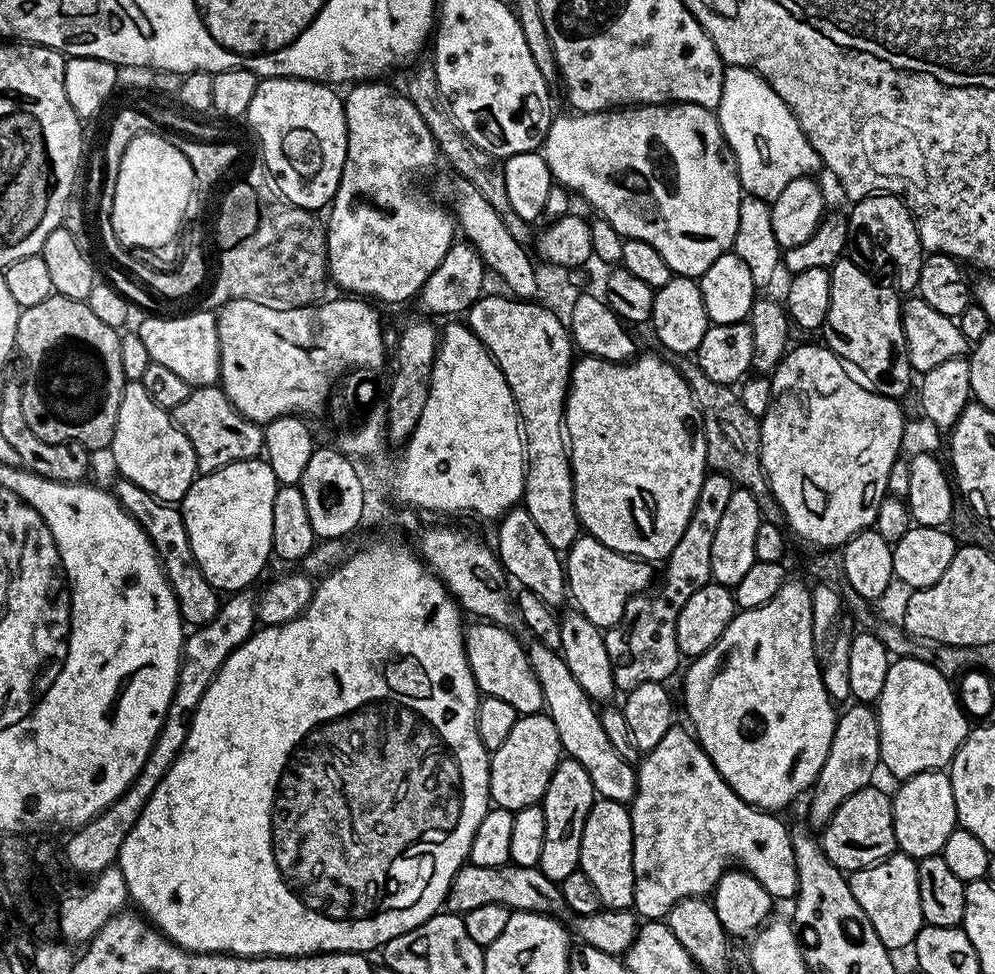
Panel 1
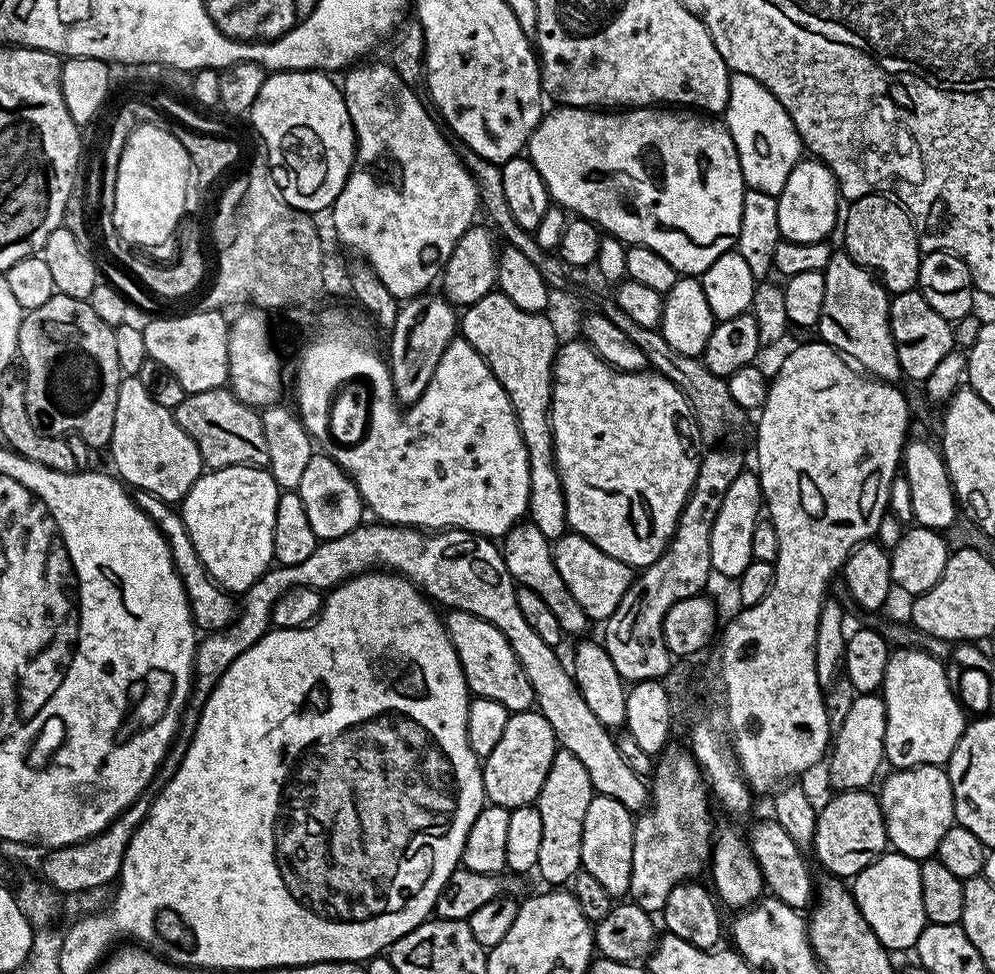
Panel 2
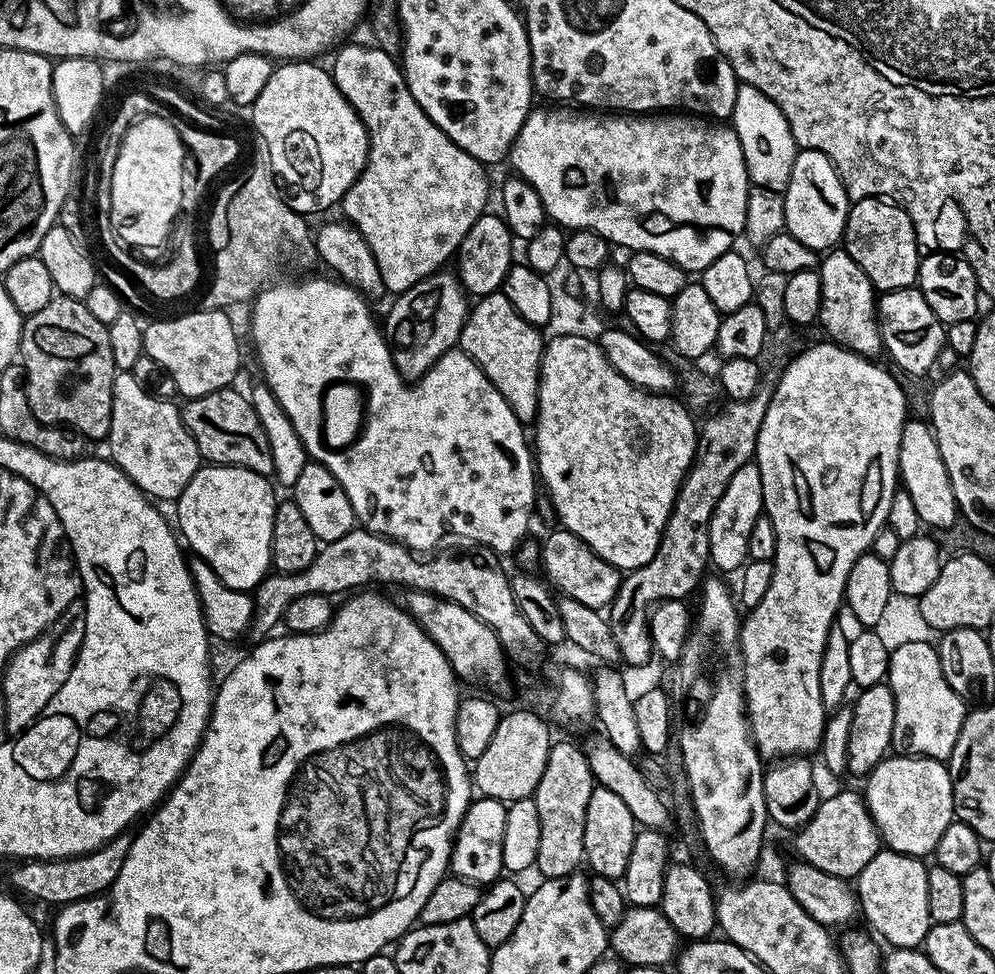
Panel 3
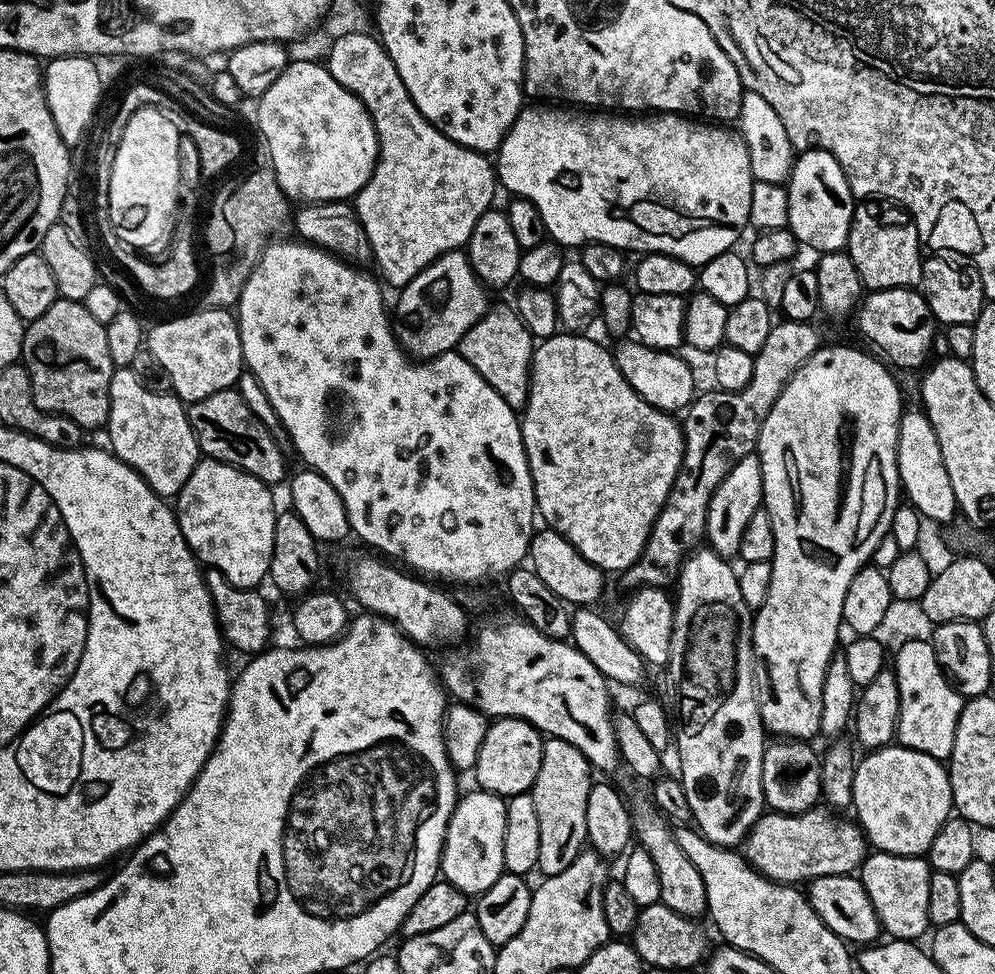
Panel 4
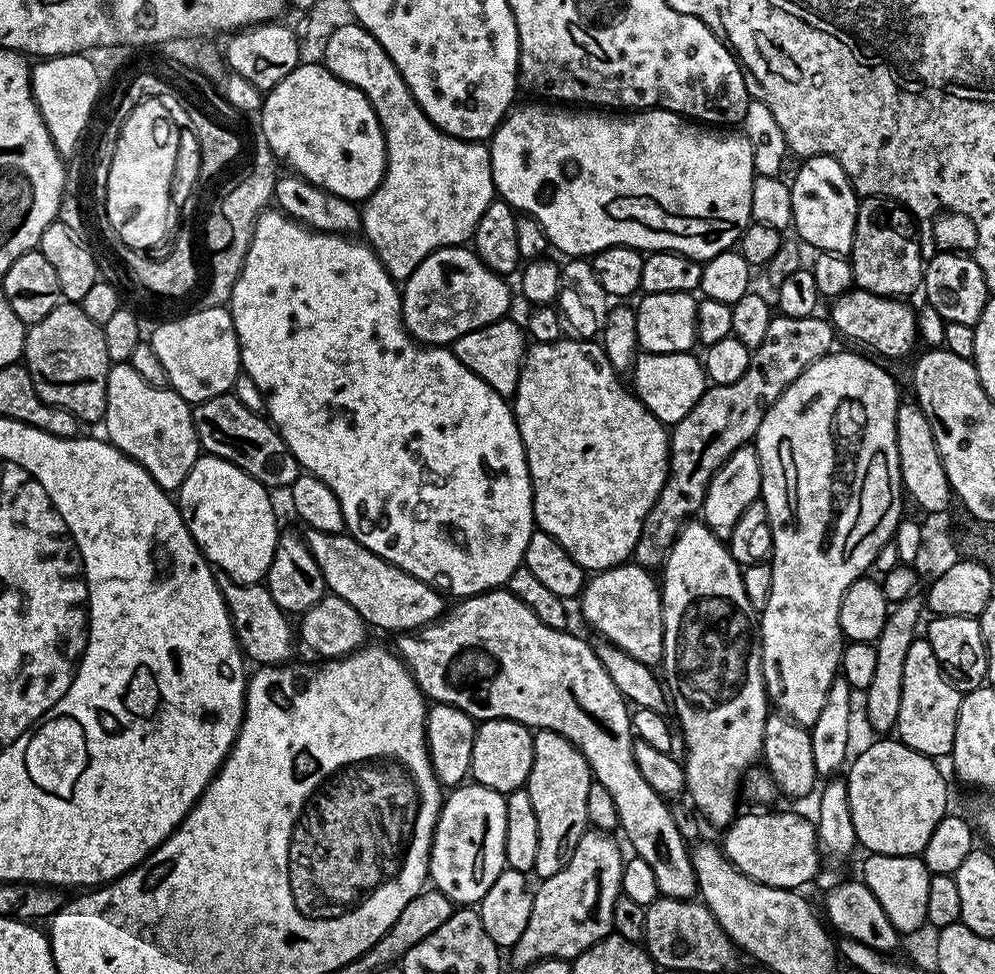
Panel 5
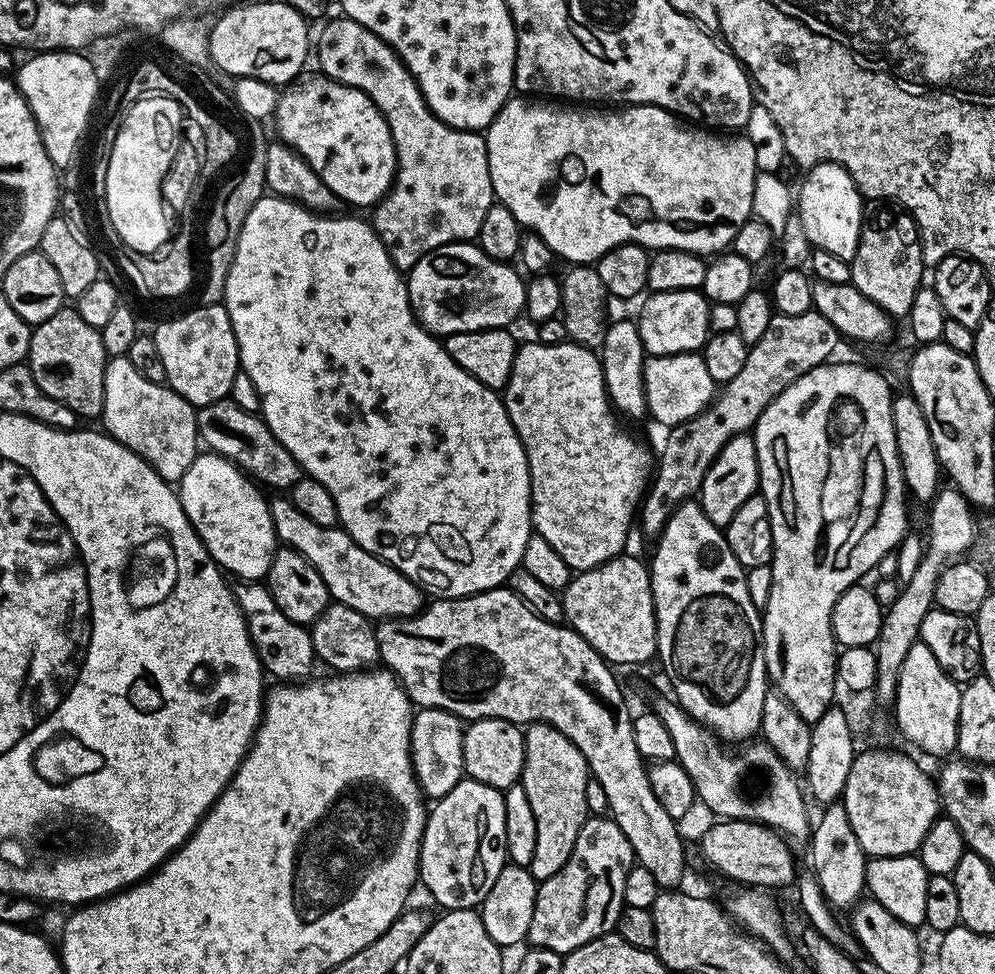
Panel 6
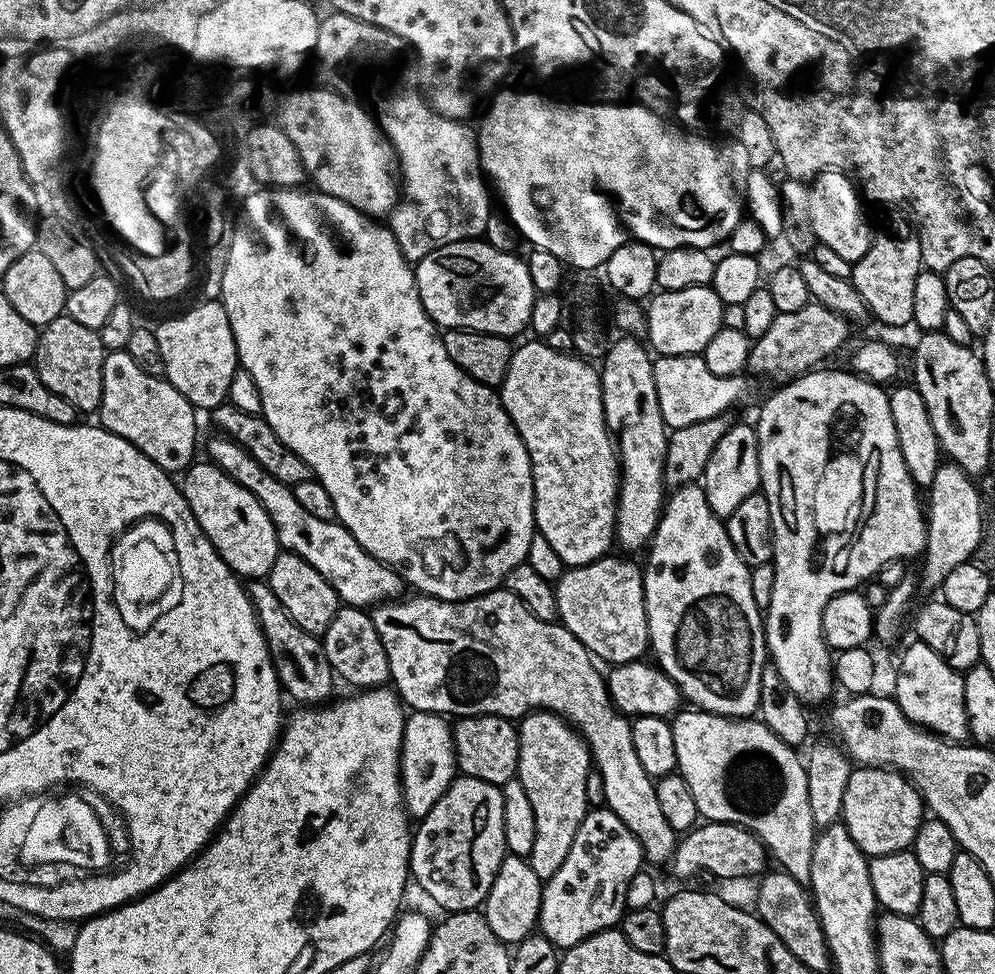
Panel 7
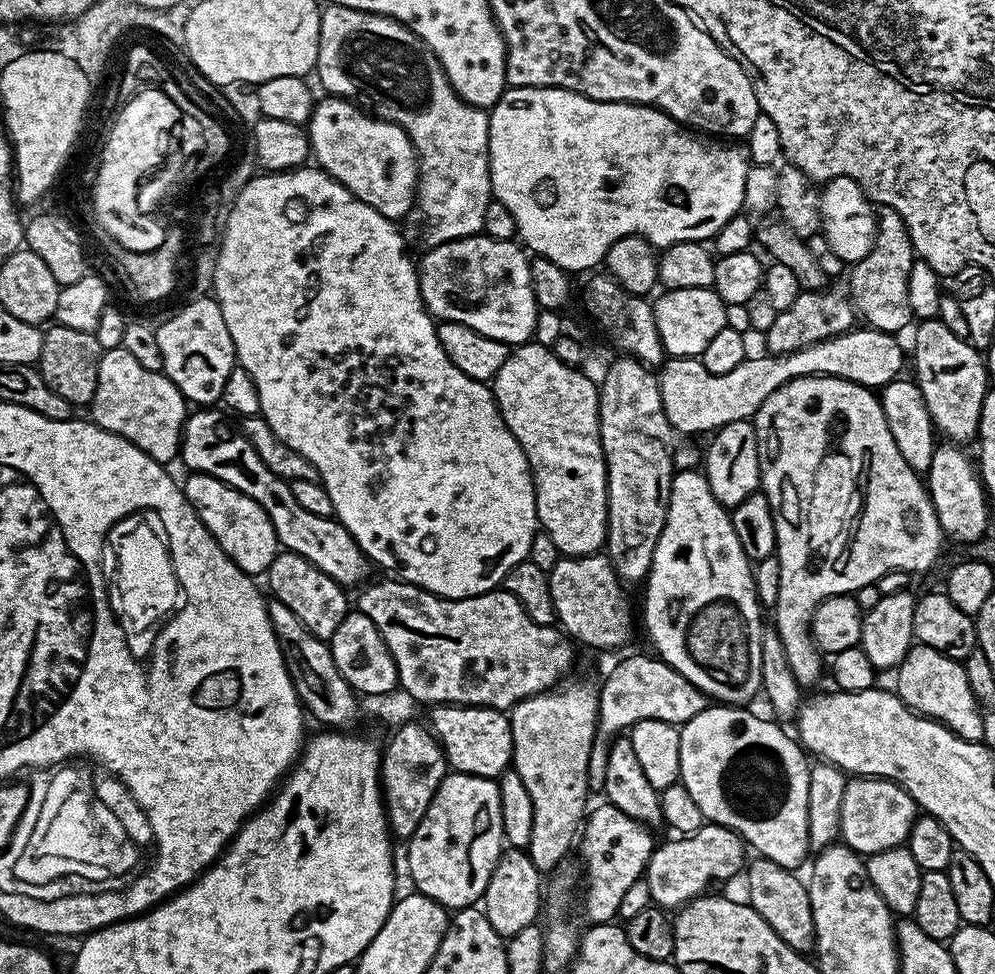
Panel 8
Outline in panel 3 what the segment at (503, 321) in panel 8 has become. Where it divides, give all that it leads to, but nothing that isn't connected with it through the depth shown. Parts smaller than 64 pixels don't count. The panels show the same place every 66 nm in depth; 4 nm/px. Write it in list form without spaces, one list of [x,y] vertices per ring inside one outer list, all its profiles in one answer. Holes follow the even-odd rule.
[[[441,270],[419,280],[395,297],[388,312],[386,339],[392,350],[392,368],[403,380],[421,380],[444,352],[453,351],[460,339],[460,331],[470,311],[470,300],[460,278],[452,270]]]

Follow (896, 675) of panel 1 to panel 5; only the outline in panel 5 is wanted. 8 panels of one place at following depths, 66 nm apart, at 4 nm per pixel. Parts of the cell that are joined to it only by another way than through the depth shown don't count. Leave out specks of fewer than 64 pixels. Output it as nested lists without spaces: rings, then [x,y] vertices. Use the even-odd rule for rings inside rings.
[[[924,638],[913,640],[910,650],[906,650],[906,666],[902,669],[902,707],[898,709],[894,729],[900,743],[923,756],[947,757],[954,746],[961,695],[955,683],[945,676],[931,643]]]

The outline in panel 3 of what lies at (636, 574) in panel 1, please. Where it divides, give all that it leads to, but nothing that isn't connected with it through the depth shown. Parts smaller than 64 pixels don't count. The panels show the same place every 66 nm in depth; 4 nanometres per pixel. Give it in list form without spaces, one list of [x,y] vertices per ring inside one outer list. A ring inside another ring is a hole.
[[[557,527],[555,531],[540,544],[539,563],[544,564],[543,575],[547,583],[560,596],[574,598],[574,602],[582,602],[582,606],[590,606],[597,610],[607,609],[615,601],[620,589],[621,569],[594,554],[594,550],[586,546],[586,542],[582,542],[565,528]]]

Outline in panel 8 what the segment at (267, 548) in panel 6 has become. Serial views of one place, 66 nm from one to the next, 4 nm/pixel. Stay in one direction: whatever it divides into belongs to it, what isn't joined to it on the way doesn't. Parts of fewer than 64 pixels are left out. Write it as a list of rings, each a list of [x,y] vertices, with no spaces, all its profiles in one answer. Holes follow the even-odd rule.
[[[194,472],[187,478],[189,480],[183,481],[182,484],[184,497],[190,502],[190,506],[198,514],[198,518],[202,518],[206,530],[210,530],[210,534],[216,539],[218,546],[222,546],[224,555],[234,561],[247,576],[263,577],[274,562],[278,551],[274,526],[270,522],[266,510],[262,510],[262,506],[258,506],[258,502],[254,502],[246,494],[234,490],[234,486],[230,486],[210,474]]]

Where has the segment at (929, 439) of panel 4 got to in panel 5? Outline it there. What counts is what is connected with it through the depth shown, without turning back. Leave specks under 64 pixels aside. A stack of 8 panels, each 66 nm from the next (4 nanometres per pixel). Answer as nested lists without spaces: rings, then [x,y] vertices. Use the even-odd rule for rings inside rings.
[[[915,402],[901,403],[897,407],[896,445],[900,459],[902,488],[910,500],[910,495],[912,495],[913,502],[925,513],[947,509],[948,500],[950,501],[950,489],[946,470],[942,470],[942,458],[938,454],[938,446],[934,442],[934,430],[930,430],[930,422],[919,404]]]

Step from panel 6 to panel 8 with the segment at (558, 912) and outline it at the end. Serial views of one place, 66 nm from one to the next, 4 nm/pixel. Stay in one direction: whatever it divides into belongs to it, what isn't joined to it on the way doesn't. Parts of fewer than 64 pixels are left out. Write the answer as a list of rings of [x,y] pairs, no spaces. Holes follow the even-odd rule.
[[[601,802],[596,809],[594,808],[587,813],[582,825],[582,835],[578,840],[578,852],[580,848],[580,856],[584,859],[584,868],[582,864],[584,908],[588,911],[589,921],[592,924],[607,924],[617,919],[626,890],[630,890],[630,886],[634,886],[634,882],[645,875],[648,860],[652,856],[654,841],[652,841],[651,834],[648,833],[651,831],[645,825],[630,818],[630,814],[622,814],[622,810],[618,810],[613,804]]]

